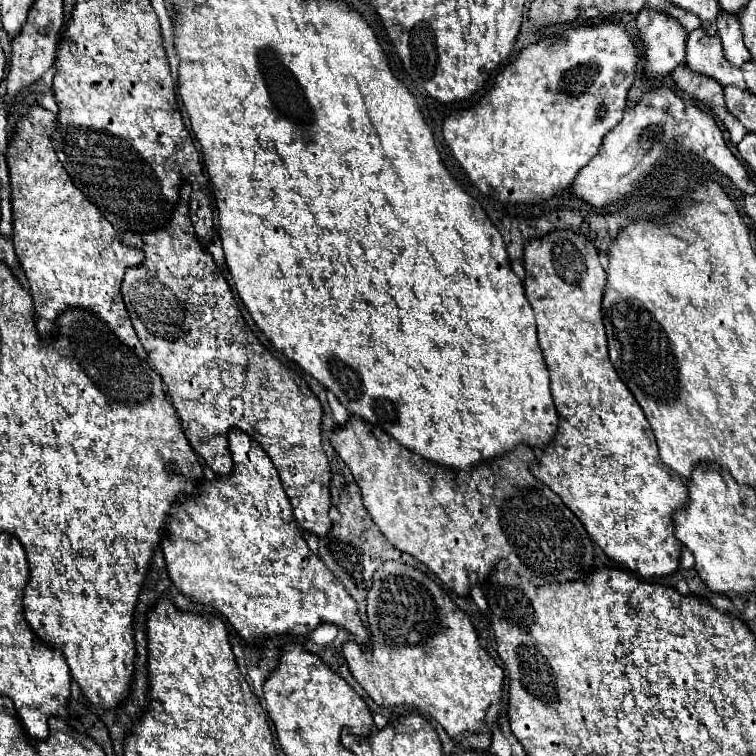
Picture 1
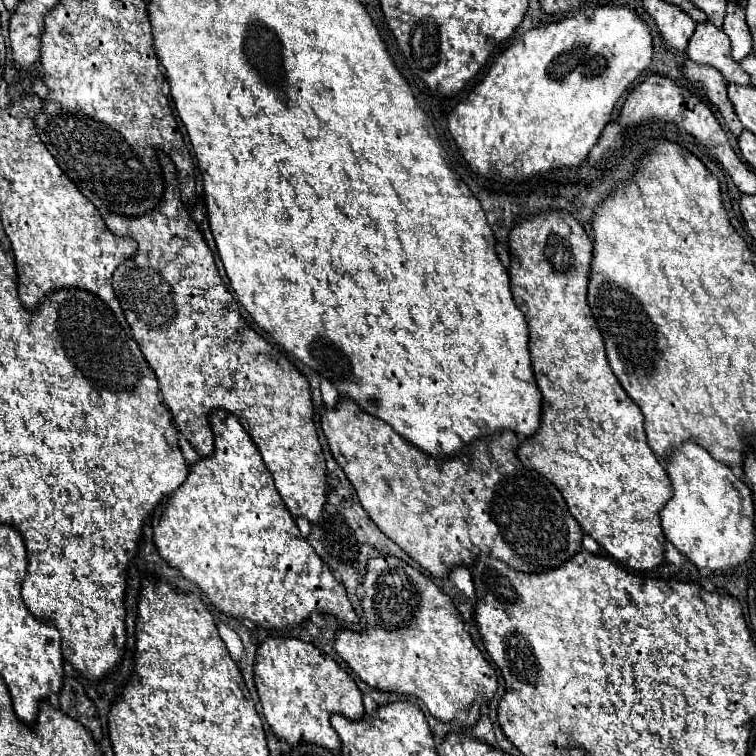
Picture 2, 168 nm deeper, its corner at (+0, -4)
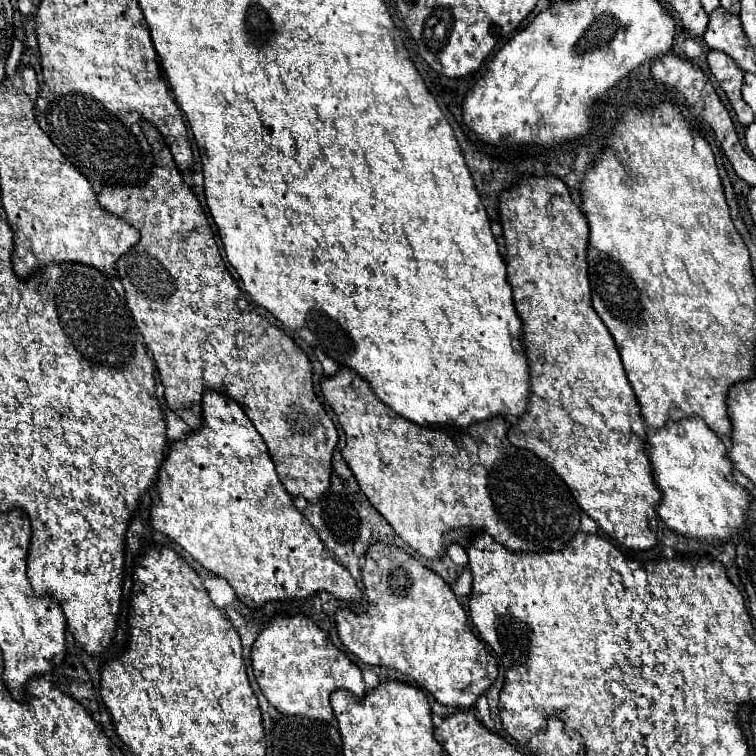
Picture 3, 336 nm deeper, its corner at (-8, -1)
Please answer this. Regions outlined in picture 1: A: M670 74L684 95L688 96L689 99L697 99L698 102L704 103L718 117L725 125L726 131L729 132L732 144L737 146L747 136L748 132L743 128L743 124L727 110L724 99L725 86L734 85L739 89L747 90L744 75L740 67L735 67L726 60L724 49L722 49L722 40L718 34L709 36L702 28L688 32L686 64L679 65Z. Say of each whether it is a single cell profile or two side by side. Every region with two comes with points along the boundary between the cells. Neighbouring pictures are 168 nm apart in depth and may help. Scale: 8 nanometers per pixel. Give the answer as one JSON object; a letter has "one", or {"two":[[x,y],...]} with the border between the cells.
{"A":{"two":[[686,63],[695,72],[701,72],[706,76],[710,76],[724,87]]}}

